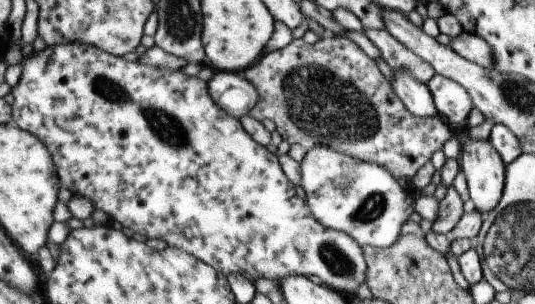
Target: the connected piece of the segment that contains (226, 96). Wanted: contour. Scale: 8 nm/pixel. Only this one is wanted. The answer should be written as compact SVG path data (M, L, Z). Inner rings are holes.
M214 70L208 83L211 98L235 118L249 115L259 103L255 84L249 82L243 73Z

